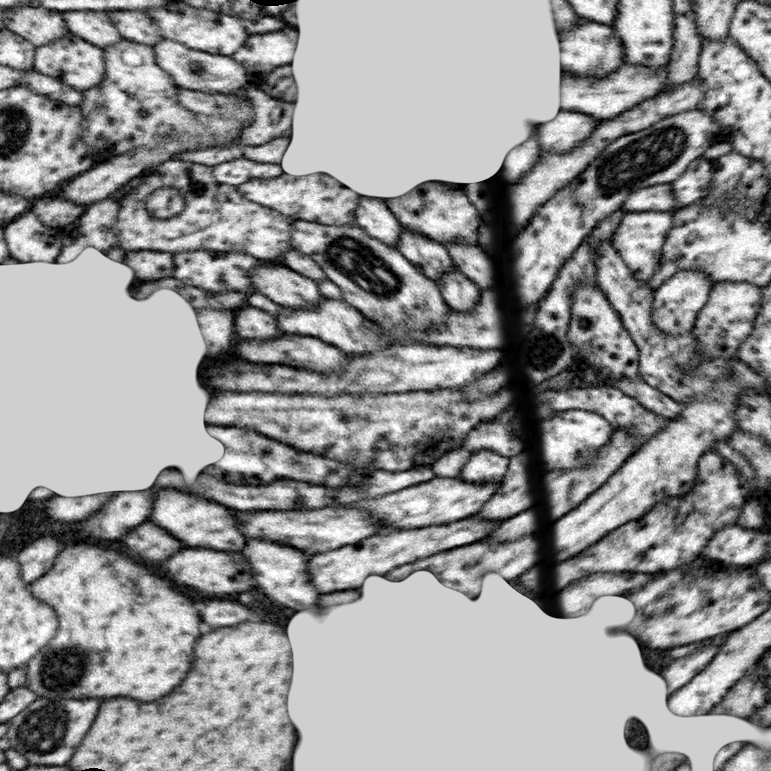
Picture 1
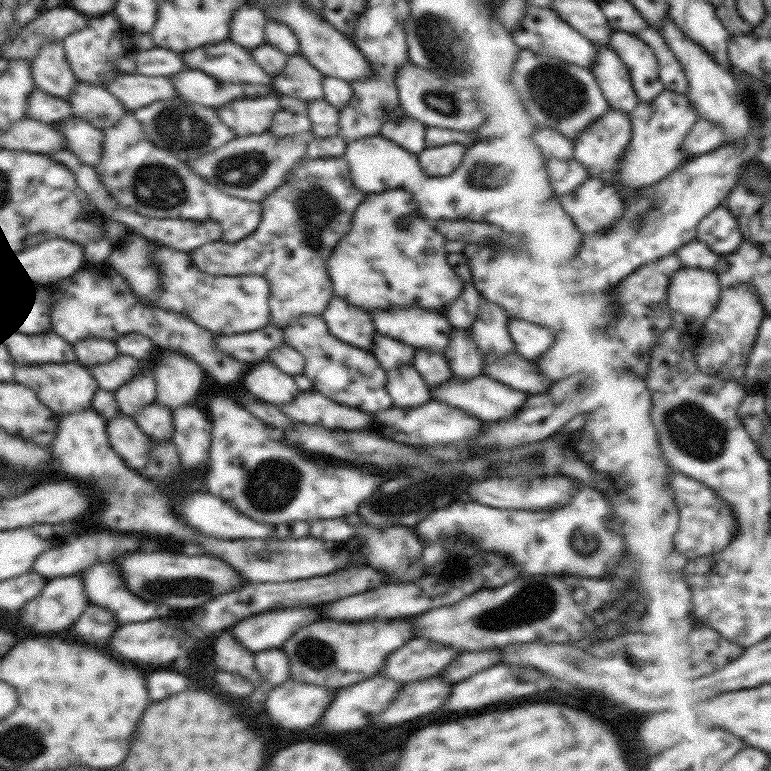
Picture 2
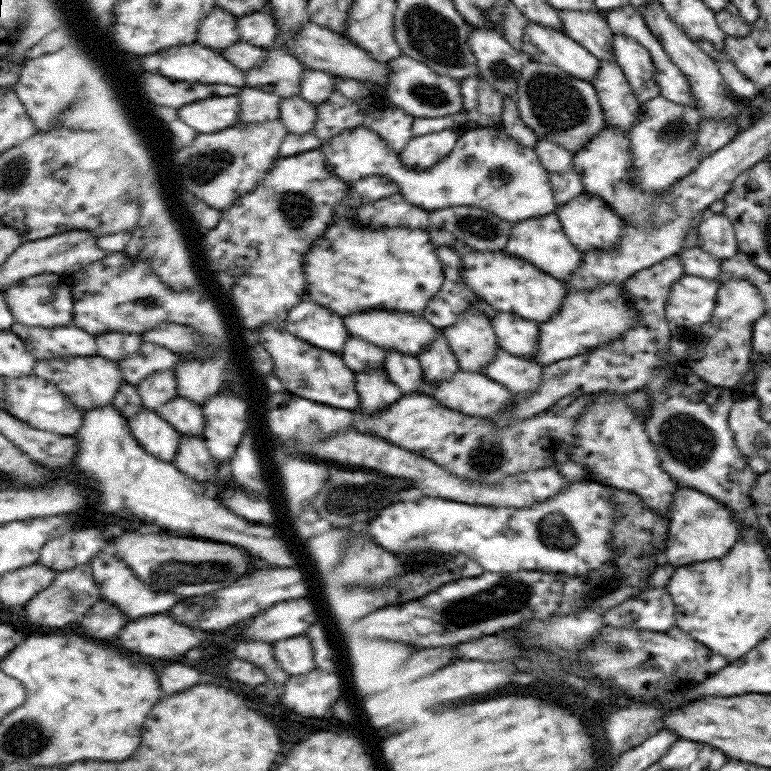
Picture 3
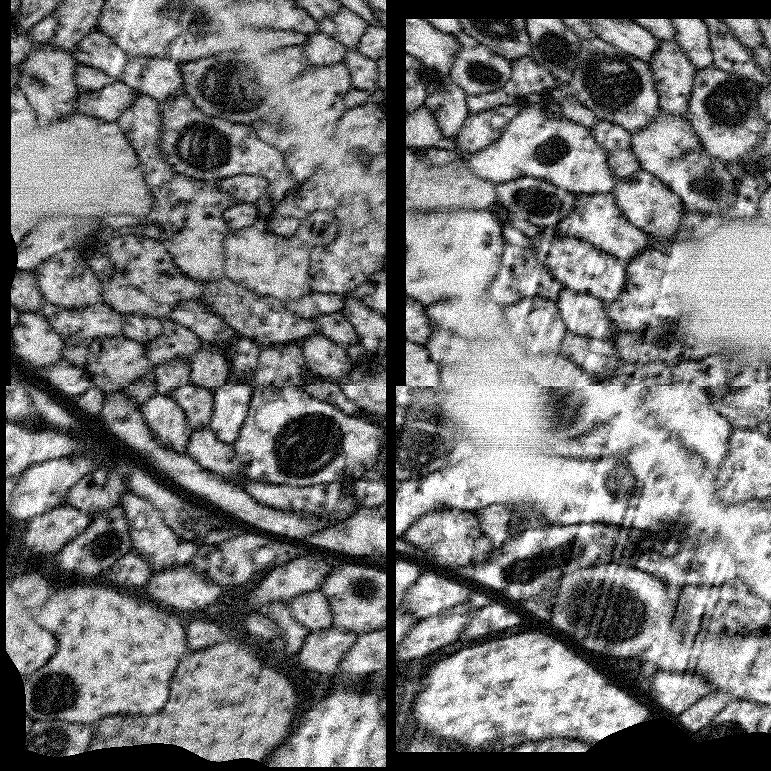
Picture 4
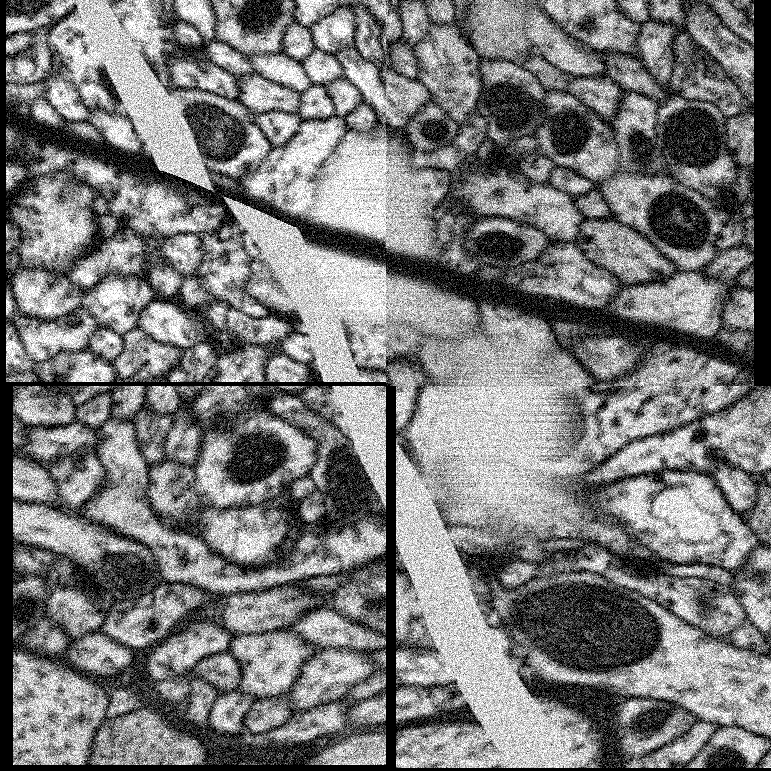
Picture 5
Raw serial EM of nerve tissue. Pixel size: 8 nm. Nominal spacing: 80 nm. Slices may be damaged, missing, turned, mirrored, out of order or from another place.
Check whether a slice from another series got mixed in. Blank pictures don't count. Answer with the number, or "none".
none

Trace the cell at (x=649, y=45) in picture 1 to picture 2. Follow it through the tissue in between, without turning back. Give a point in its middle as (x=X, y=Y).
(x=639, y=58)

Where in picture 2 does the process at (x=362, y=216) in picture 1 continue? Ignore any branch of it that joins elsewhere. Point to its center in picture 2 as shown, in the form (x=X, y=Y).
(x=353, y=326)

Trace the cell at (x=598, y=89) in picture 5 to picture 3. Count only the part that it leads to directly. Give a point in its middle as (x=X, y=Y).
(x=544, y=46)

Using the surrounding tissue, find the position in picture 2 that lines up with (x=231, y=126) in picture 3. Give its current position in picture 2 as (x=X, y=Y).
(x=270, y=129)

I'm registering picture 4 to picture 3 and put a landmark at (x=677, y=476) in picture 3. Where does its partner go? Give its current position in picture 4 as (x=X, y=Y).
(x=723, y=411)

